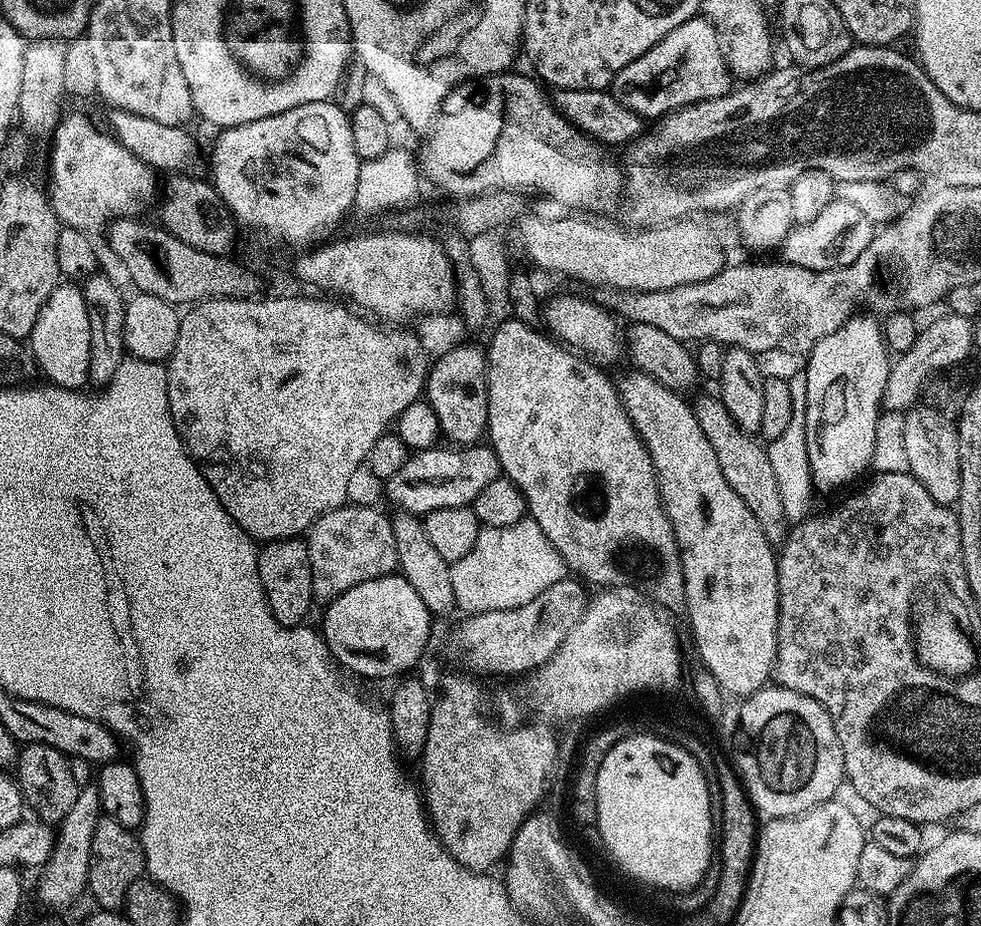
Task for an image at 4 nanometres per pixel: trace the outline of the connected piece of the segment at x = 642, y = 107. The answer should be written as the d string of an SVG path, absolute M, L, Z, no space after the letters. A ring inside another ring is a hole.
M695 19L682 22L666 38L659 40L650 50L636 56L612 79L612 95L630 110L645 118L659 118L710 98L724 96L733 87L734 77L724 59L724 48L716 27L705 23L704 32ZM733 83L733 84L732 84ZM652 116L652 117L651 117Z

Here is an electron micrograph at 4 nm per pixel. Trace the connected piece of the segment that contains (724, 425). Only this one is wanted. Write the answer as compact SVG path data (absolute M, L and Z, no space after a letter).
M715 395L700 396L694 400L694 411L698 426L702 426L702 434L706 434L706 442L710 442L714 450L714 458L718 458L718 466L722 466L722 478L726 478L734 494L746 502L750 514L758 518L762 534L766 534L768 541L773 546L783 545L788 539L790 525L782 514L782 498L778 495L778 482L774 479L767 447L755 435L742 431Z

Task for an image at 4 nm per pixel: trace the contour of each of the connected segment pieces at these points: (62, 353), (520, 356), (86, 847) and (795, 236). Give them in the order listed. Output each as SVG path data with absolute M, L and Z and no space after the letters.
M61 282L50 294L46 306L38 314L30 337L30 351L32 359L36 361L37 369L45 372L47 379L58 388L80 390L89 383L88 371L90 370L90 325L87 318L87 306L84 293L75 283Z
M515 318L502 321L493 330L492 341L486 344L486 440L496 451L501 473L518 486L524 495L527 515L536 520L581 581L600 584L596 586L608 590L624 590L629 584L641 588L653 605L679 609L684 603L680 551L672 535L672 523L660 501L652 459L626 414L617 385L603 372L603 367L526 323Z
M95 786L82 788L70 814L61 820L54 832L50 858L39 869L40 881L36 884L36 896L48 908L68 908L80 895L88 892L88 871L90 870L90 842L94 838L96 824L102 819L100 790Z
M833 198L818 218L797 223L781 241L778 252L783 263L802 266L806 270L834 270L846 266L854 254L866 250L874 235L873 221L858 206Z

